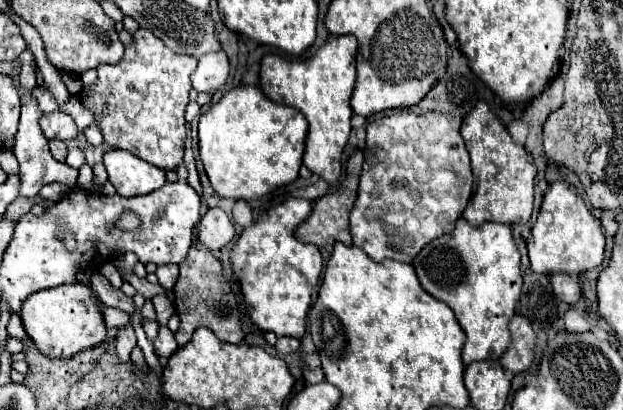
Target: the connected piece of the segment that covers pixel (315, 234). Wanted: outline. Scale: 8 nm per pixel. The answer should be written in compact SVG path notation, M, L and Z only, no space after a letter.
M361 151L353 153L347 161L347 169L345 169L345 179L341 181L341 185L327 193L325 197L317 199L313 205L313 213L309 215L307 221L303 221L297 229L295 229L295 237L303 243L311 243L317 247L323 245L333 245L337 241L351 245L351 233L349 233L349 213L353 209L353 203L357 199L357 187L359 187L359 175L361 175L361 163L363 163L363 155Z

